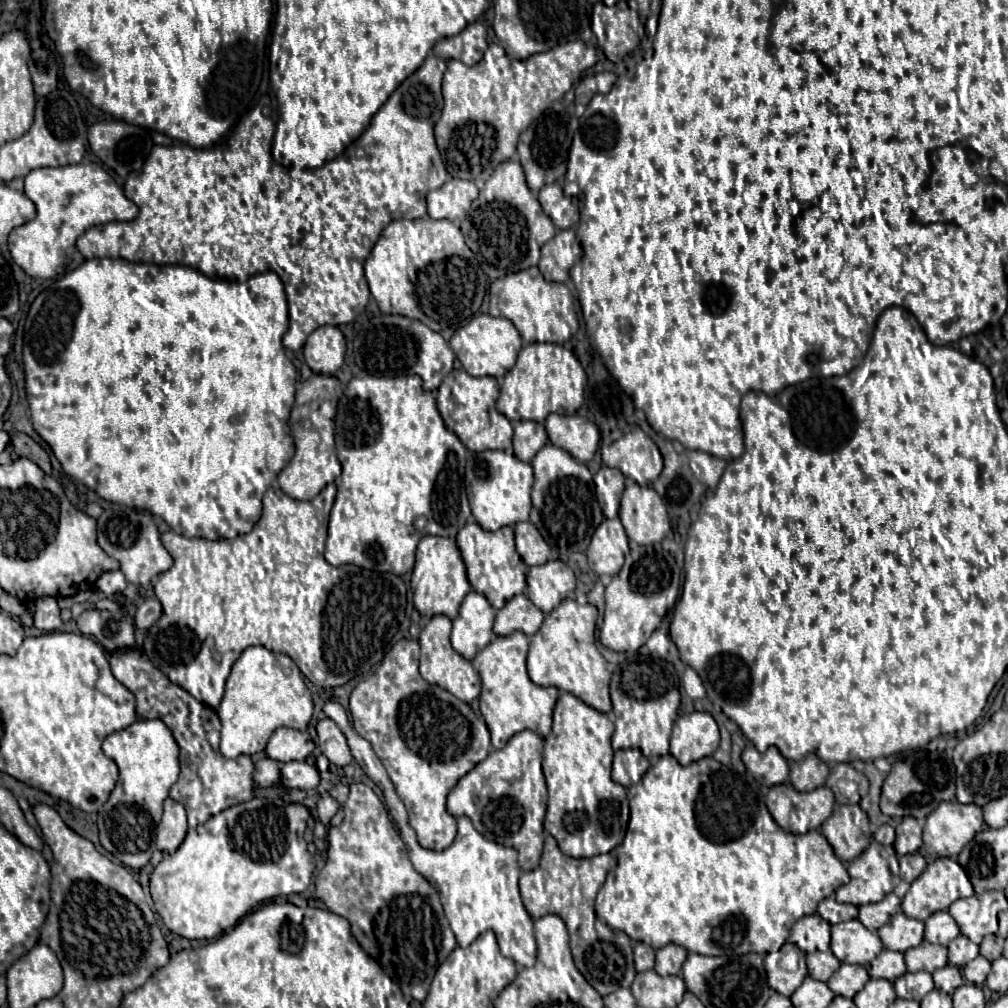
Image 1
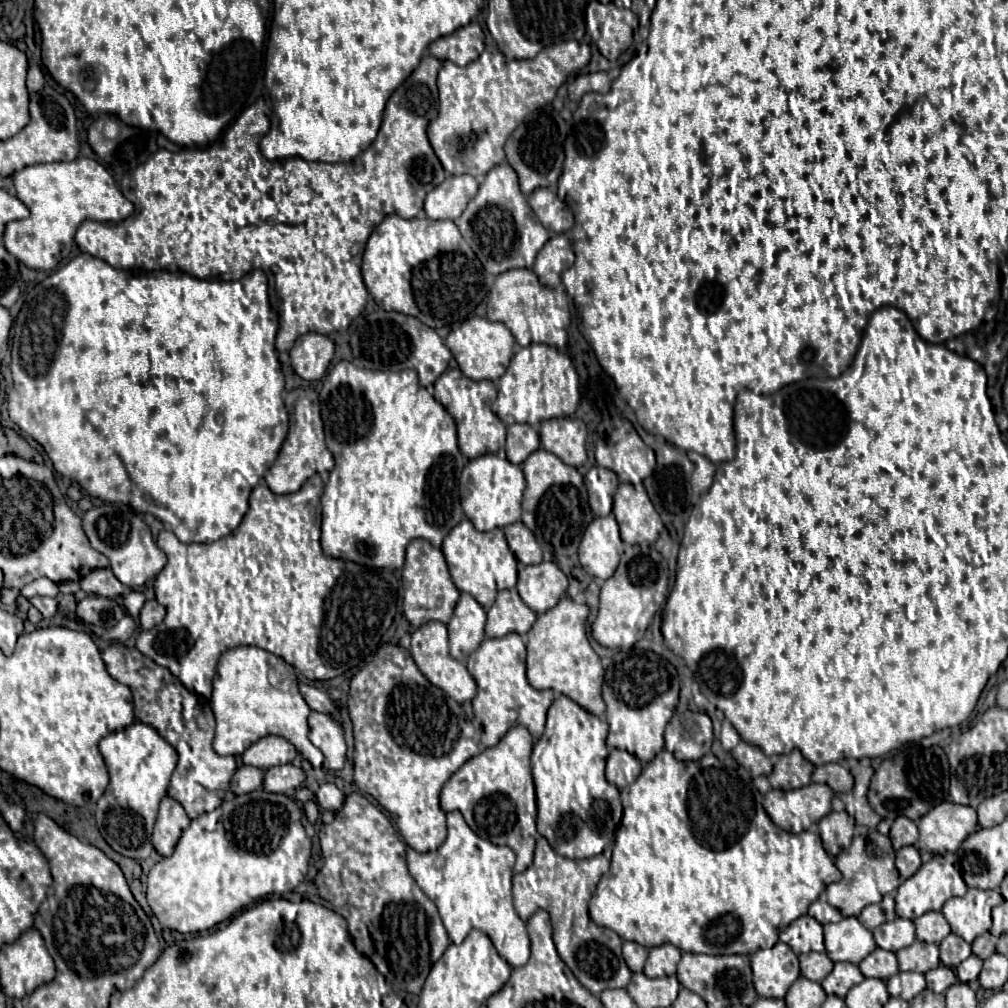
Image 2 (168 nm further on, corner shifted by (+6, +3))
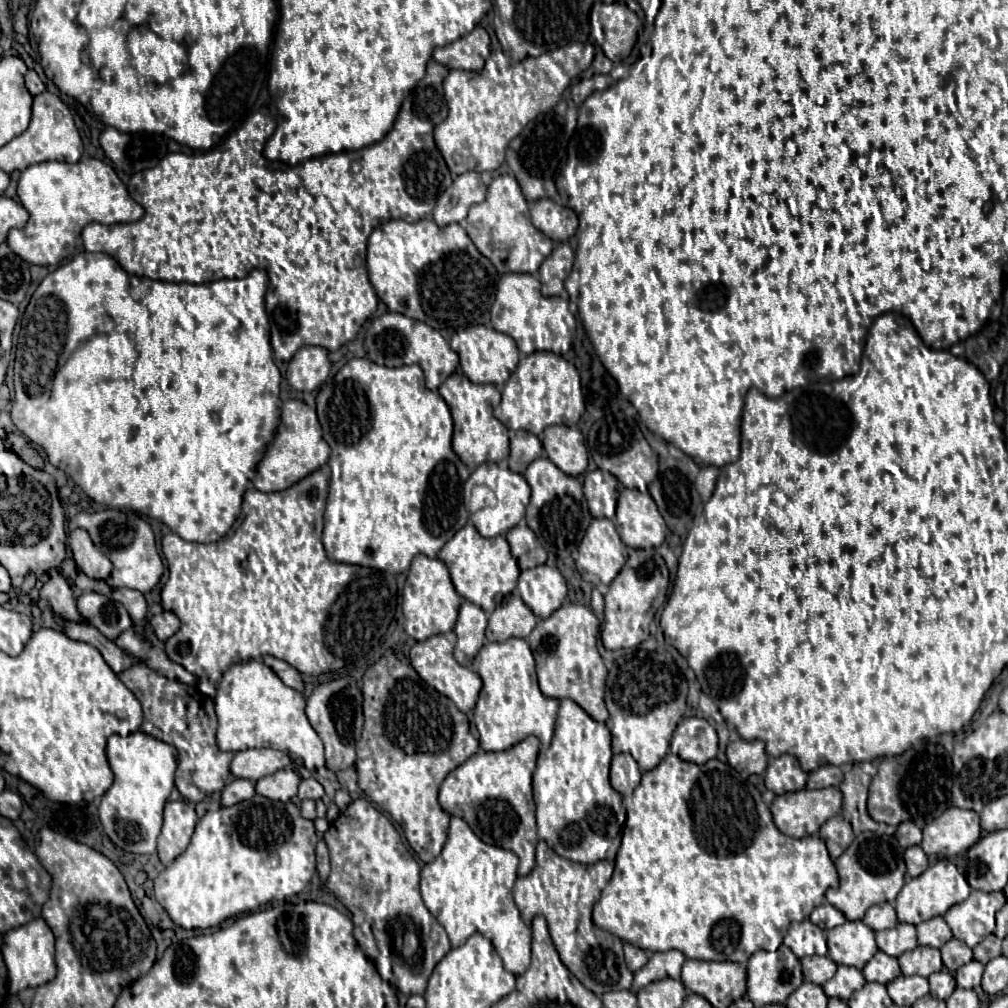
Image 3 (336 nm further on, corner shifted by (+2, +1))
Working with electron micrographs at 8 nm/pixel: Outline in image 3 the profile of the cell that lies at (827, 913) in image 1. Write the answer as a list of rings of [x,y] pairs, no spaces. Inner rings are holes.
[[[822,903],[822,905],[818,905],[818,907],[812,911],[810,921],[826,931],[826,929],[830,929],[830,927],[842,925],[842,923],[846,921],[846,917],[844,917],[836,907],[832,907],[830,903]]]

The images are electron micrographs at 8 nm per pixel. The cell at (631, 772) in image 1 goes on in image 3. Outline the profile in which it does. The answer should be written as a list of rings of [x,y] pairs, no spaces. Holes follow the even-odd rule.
[[[620,753],[612,757],[610,783],[620,795],[632,795],[634,787],[640,783],[640,769],[630,753]]]

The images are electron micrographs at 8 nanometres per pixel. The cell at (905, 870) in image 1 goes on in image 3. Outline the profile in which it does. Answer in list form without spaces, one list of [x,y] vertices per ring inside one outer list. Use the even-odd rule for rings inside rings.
[[[908,847],[904,853],[904,861],[906,861],[908,877],[918,877],[928,867],[928,857],[922,851],[922,847]]]

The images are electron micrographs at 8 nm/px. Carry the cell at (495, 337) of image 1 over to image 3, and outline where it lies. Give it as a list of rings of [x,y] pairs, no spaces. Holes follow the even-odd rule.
[[[481,324],[456,329],[450,339],[450,347],[460,355],[462,371],[472,383],[492,383],[498,387],[504,385],[520,359],[520,351],[510,335]]]

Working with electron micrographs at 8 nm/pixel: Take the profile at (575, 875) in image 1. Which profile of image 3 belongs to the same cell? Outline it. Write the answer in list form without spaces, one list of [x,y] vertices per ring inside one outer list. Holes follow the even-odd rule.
[[[538,841],[536,867],[530,875],[518,877],[514,885],[514,901],[520,909],[522,921],[531,926],[536,915],[544,915],[562,963],[586,989],[596,995],[602,995],[608,989],[630,989],[634,981],[632,971],[628,971],[624,963],[622,941],[616,935],[596,927],[592,921],[592,907],[600,899],[600,893],[612,877],[612,871],[614,867],[608,861],[598,861],[586,867],[556,855],[544,841]]]

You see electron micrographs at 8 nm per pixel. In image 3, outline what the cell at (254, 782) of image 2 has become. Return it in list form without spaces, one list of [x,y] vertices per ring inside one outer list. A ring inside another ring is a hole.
[[[234,779],[222,791],[222,805],[230,807],[244,799],[250,799],[256,793],[256,785],[250,779]]]

